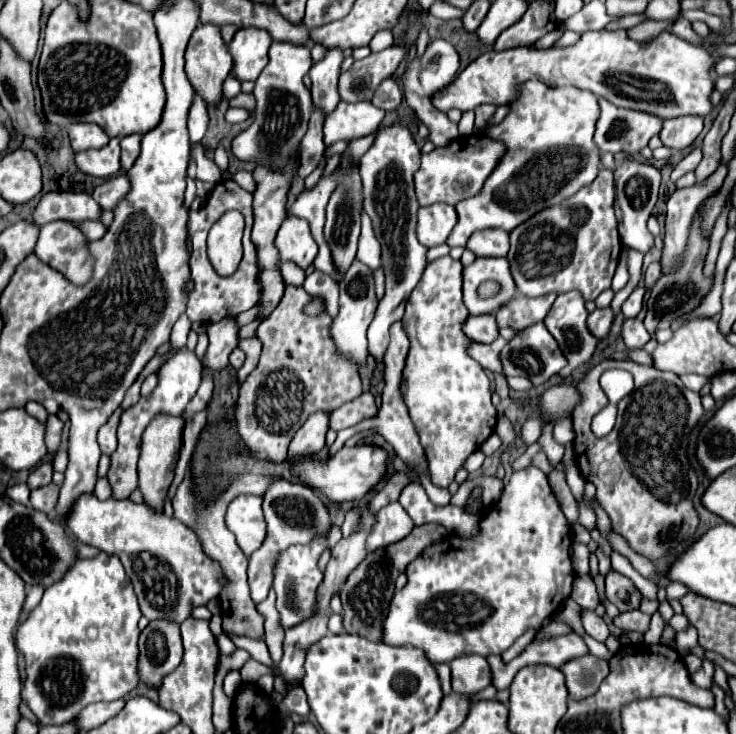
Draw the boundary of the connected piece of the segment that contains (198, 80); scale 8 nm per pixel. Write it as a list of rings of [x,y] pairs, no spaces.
[[[198,24],[190,42],[188,42],[188,50],[186,50],[186,74],[194,86],[194,90],[198,94],[204,96],[204,100],[208,104],[216,104],[222,96],[222,84],[226,80],[226,76],[232,70],[232,56],[222,40],[220,34],[220,26],[214,24]]]

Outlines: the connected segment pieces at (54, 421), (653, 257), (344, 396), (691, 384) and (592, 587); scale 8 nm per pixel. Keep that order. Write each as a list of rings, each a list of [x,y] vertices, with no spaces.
[[[48,416],[46,422],[45,443],[48,453],[55,454],[61,443],[62,420],[58,416]]]
[[[658,236],[655,238],[654,248],[644,256],[643,266],[642,266],[642,275],[644,275],[646,269],[652,262],[659,262],[661,260],[663,249],[663,239]]]
[[[304,286],[286,288],[282,302],[258,326],[258,338],[262,342],[260,362],[240,386],[236,402],[238,432],[248,452],[268,464],[286,460],[288,444],[308,416],[332,412],[362,394],[358,370],[352,370],[348,362],[340,362],[340,358],[332,354],[332,338],[328,334],[332,316],[326,310],[326,302],[318,316],[304,312],[304,306],[312,300],[314,296],[310,296]]]
[[[686,374],[686,376],[682,376],[682,382],[684,382],[684,386],[688,386],[692,392],[700,392],[700,390],[706,386],[708,378],[704,378],[704,376],[700,376],[700,374]]]
[[[576,576],[574,584],[582,584],[582,608],[596,608],[600,604],[596,584],[590,576]]]

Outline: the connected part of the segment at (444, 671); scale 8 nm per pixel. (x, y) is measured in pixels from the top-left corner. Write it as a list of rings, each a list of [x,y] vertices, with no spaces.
[[[436,664],[436,672],[438,672],[440,684],[442,684],[442,692],[444,694],[452,692],[452,688],[450,688],[450,666],[448,664]]]

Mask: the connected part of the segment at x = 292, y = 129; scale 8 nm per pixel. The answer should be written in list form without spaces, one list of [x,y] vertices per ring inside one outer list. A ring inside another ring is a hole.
[[[272,42],[268,50],[268,64],[260,72],[254,88],[256,96],[256,118],[248,130],[232,140],[232,152],[240,160],[254,160],[256,164],[280,168],[288,162],[290,154],[296,154],[300,140],[308,128],[312,114],[310,92],[306,90],[302,78],[312,66],[310,48],[292,46],[288,42]]]

